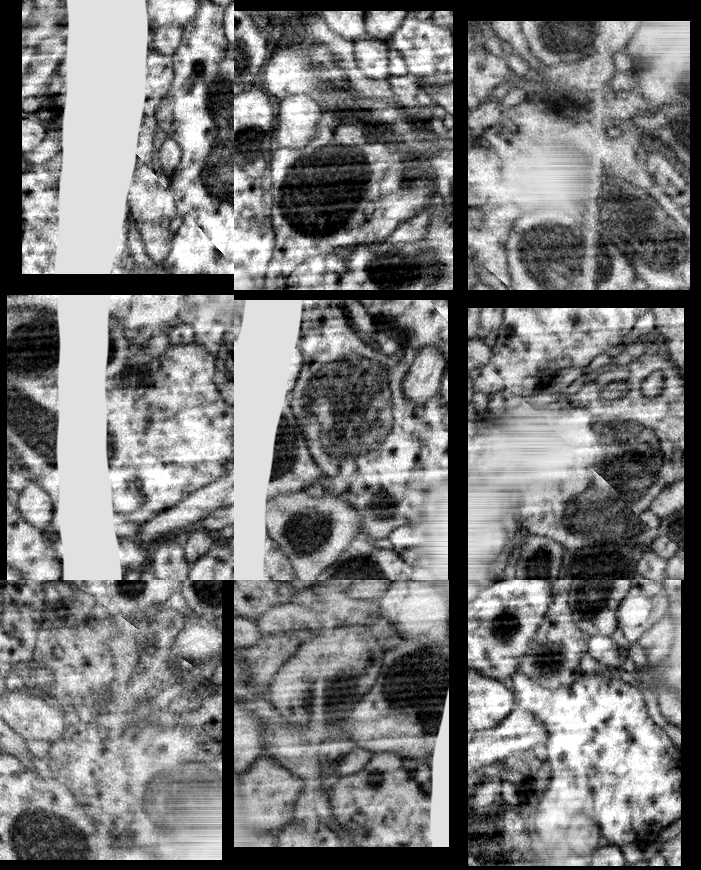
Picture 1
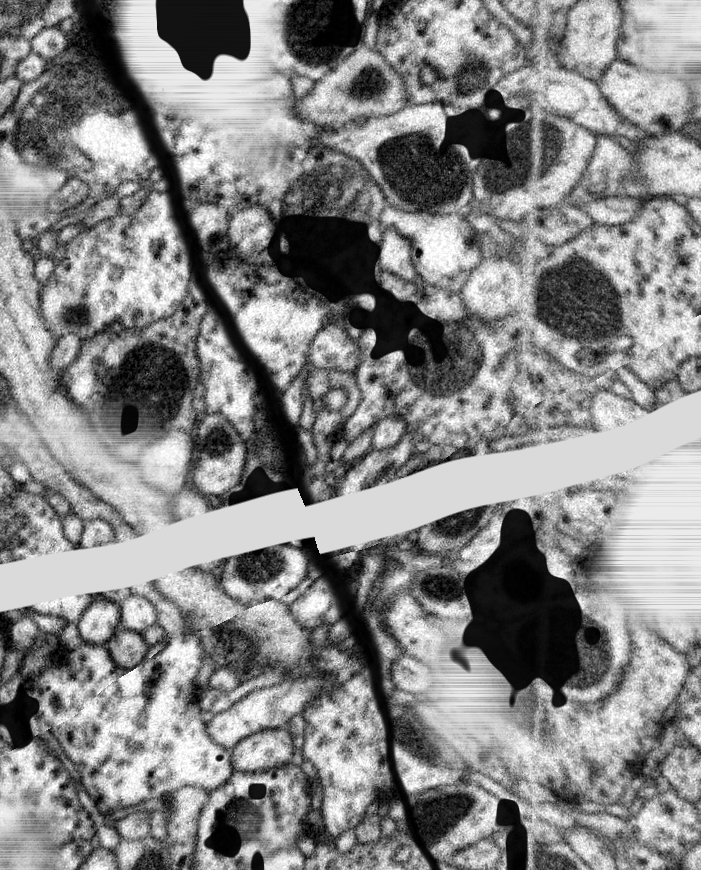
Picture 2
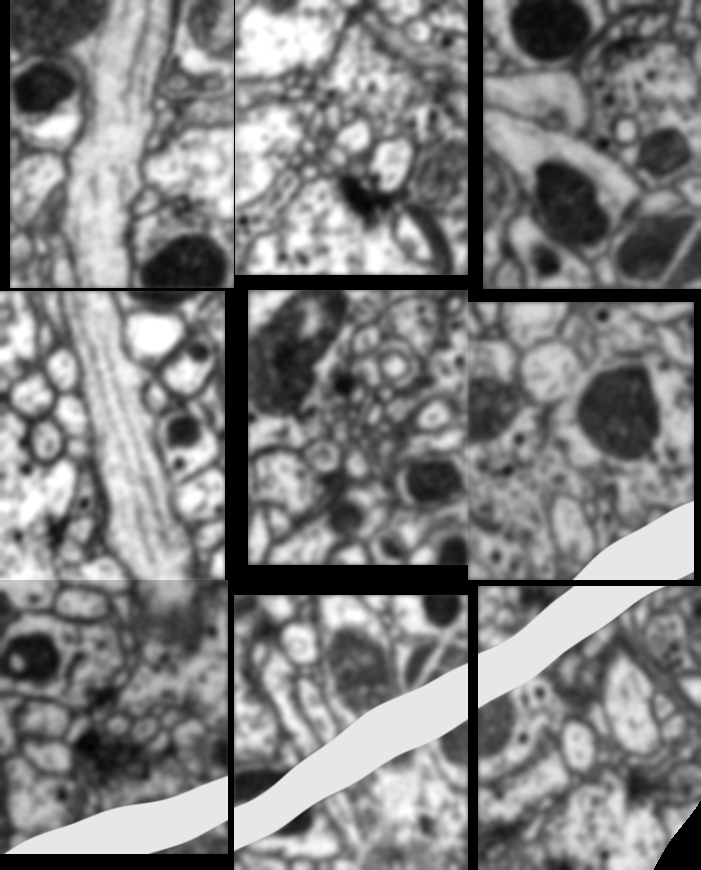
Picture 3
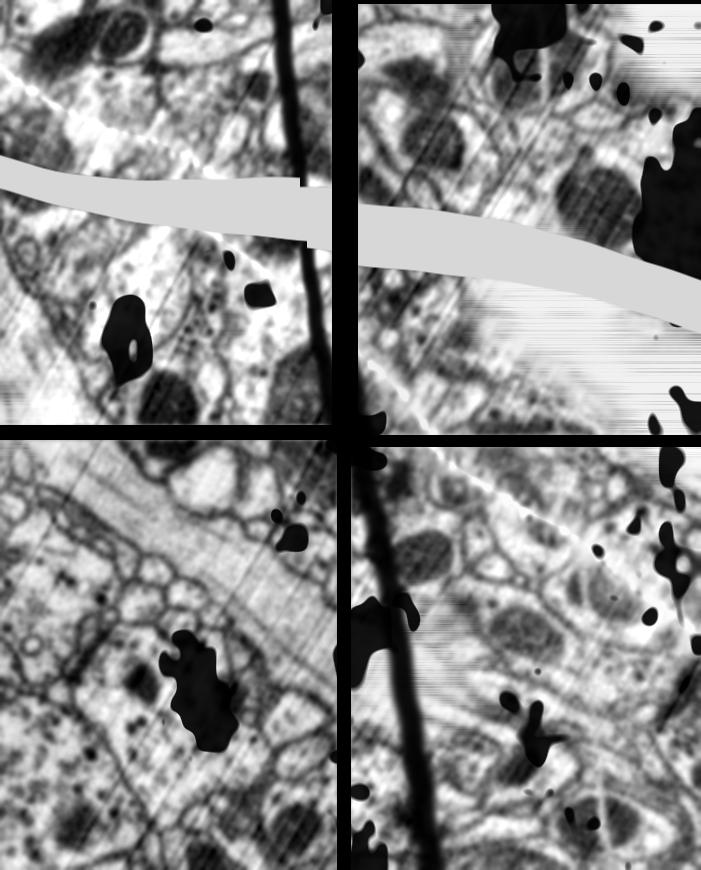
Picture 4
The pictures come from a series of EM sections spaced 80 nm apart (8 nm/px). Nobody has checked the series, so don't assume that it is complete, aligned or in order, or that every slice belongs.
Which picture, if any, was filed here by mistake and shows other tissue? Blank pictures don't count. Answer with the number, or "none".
none

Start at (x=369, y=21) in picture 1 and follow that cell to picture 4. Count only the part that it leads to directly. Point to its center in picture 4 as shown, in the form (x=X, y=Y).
(x=140, y=604)

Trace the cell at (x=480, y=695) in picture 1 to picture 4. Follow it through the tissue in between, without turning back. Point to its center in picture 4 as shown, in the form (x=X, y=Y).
(x=294, y=760)

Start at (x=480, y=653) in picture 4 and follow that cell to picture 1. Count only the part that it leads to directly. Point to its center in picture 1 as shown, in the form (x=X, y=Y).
(x=36, y=506)

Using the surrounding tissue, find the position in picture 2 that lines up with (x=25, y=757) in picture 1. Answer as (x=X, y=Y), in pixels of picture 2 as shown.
(x=636, y=382)

